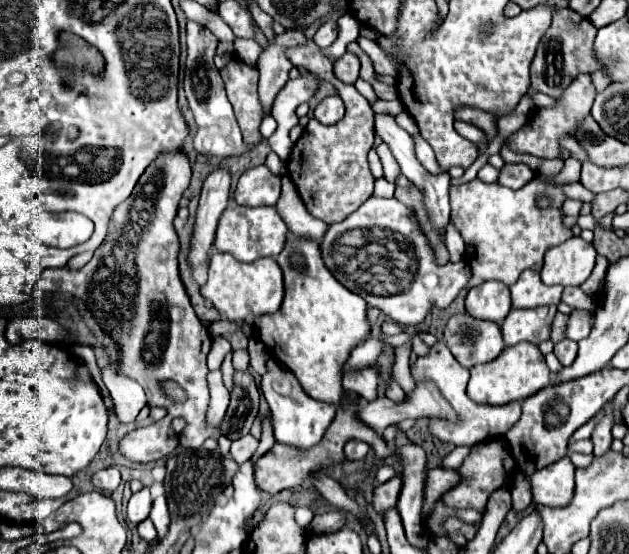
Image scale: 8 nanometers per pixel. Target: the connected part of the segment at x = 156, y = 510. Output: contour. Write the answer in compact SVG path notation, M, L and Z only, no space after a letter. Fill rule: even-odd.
M163 496L155 498L153 500L153 508L151 508L151 514L149 514L151 522L155 524L157 532L159 532L159 538L163 538L167 534L167 524L169 524L169 512L167 512L167 502Z

